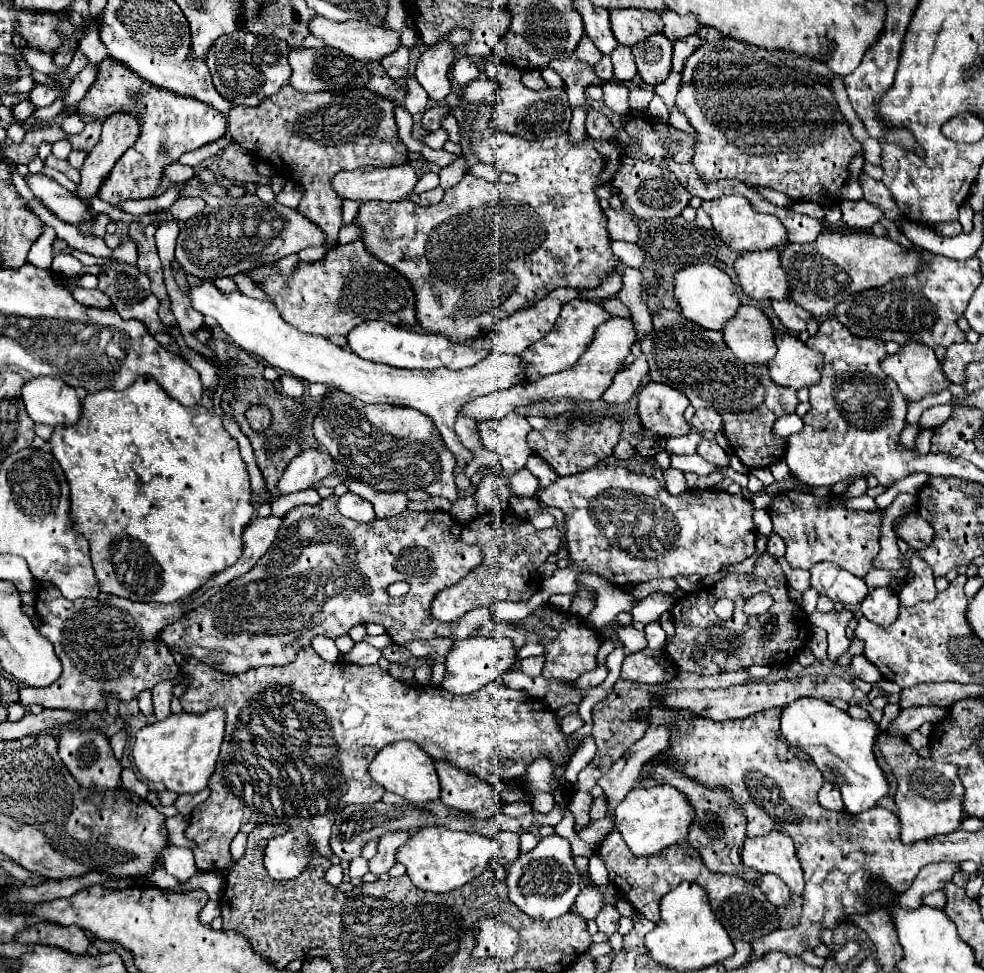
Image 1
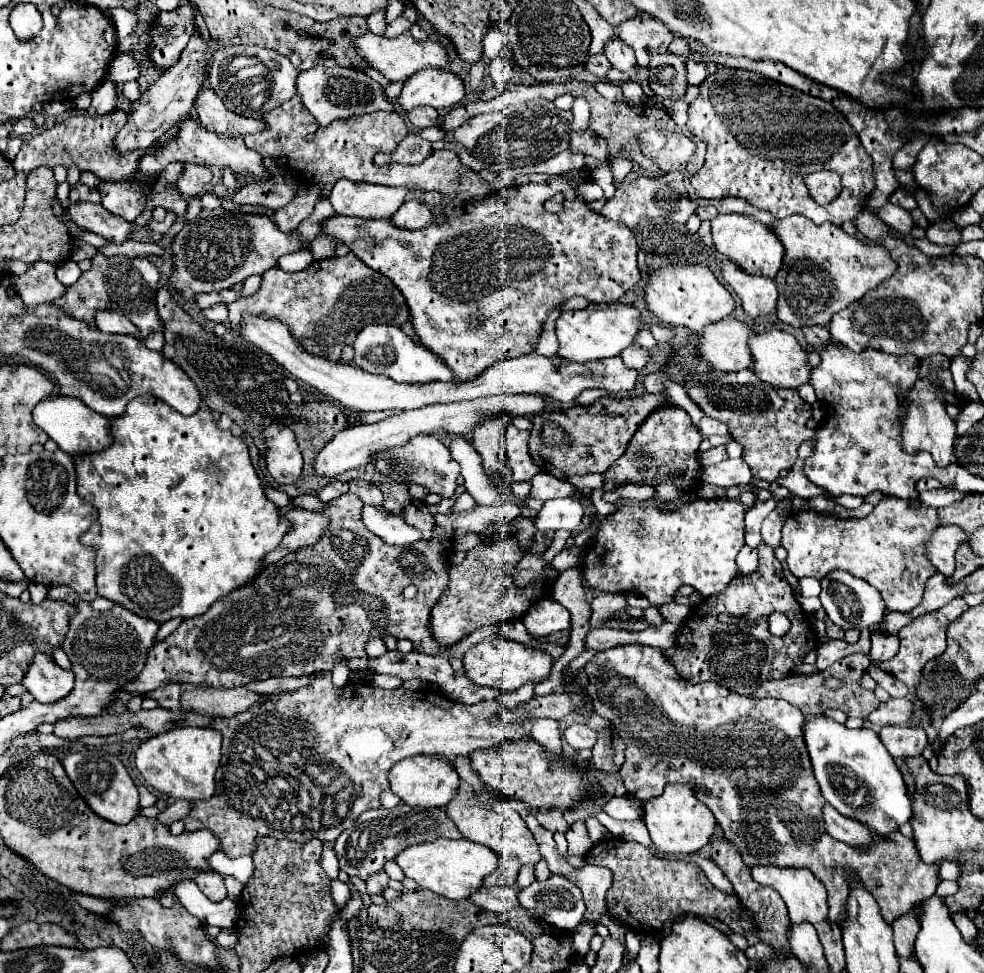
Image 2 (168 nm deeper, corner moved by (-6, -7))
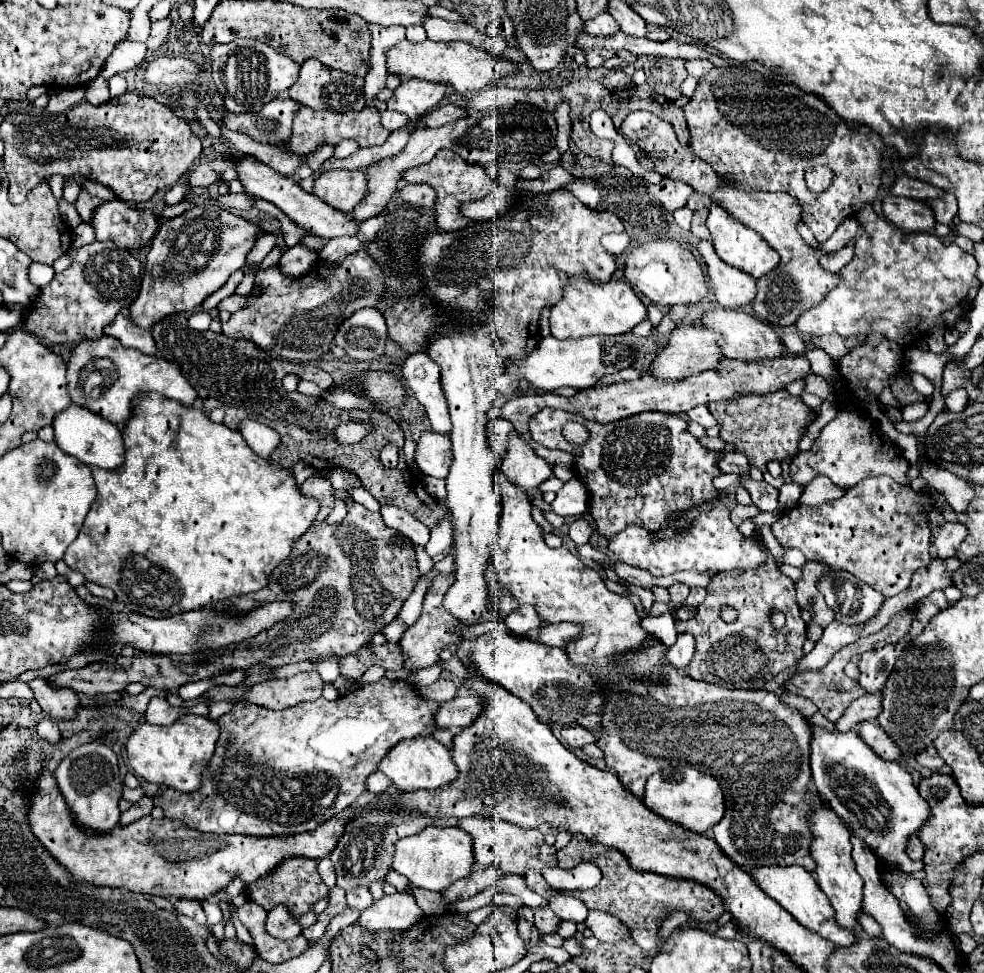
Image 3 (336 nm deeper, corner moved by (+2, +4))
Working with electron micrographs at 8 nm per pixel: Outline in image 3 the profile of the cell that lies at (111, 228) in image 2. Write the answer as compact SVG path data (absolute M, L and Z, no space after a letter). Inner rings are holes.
M114 199L94 211L92 227L98 241L114 241L122 249L140 249L156 235L160 217L152 209L140 211Z

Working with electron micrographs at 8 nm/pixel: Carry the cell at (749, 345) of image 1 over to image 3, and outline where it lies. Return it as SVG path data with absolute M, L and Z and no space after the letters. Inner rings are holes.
M678 325L676 331L670 335L668 345L654 357L646 373L658 379L678 381L690 375L698 375L706 371L706 367L714 367L714 363L718 363L718 357L722 357L722 353L718 351L718 335L714 335L712 331L696 329L694 325Z

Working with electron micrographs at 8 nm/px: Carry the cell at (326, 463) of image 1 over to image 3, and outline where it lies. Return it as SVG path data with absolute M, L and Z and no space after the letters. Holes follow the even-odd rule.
M350 421L350 423L342 423L342 427L338 427L338 441L340 443L358 443L364 439L366 431L370 431L370 427L366 423L356 423L356 421Z

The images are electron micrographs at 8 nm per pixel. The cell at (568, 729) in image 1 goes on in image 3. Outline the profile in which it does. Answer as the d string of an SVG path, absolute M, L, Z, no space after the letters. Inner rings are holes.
M580 725L562 727L562 737L566 739L566 743L568 743L570 747L578 747L578 749L582 749L582 747L588 745L588 743L596 743L596 737L594 737L588 729L584 729L584 727L580 727Z

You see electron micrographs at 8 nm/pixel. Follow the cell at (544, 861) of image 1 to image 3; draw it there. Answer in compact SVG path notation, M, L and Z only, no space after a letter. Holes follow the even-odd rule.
M560 891L552 893L552 899L548 903L548 907L562 919L566 921L574 921L574 923L584 923L588 917L588 907L576 899L576 897L564 897Z

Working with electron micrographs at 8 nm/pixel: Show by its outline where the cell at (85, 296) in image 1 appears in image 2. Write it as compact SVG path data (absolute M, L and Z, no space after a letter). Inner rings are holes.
M96 310L94 322L96 322L96 328L102 330L102 332L110 332L110 334L130 334L130 336L142 338L142 336L138 334L138 328L136 328L124 314L120 314L120 312L112 312L112 310Z

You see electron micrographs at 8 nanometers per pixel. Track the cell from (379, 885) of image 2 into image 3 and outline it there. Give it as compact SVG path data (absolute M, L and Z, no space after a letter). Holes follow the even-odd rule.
M358 887L358 891L348 891L346 893L346 903L352 909L364 911L364 909L368 909L372 905L372 895L370 895L368 887Z

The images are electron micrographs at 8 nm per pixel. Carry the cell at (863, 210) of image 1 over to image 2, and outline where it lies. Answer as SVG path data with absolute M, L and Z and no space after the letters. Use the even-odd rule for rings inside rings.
M886 202L886 204L878 210L878 218L880 218L884 224L888 224L890 228L894 228L894 230L898 230L898 232L902 232L902 234L910 232L910 228L914 226L910 212L904 210L904 208L900 208L900 206L896 206L896 204L890 204L890 202Z

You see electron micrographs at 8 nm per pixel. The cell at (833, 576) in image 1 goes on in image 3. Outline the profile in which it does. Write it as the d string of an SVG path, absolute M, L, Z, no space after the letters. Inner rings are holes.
M830 571L818 583L826 603L834 609L836 621L844 625L860 625L872 619L882 603L884 595L874 591L870 585L862 583L848 571Z

